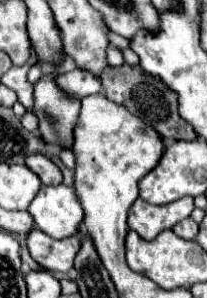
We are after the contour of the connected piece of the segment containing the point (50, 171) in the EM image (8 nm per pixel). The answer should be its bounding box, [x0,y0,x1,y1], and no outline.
[26,155,62,185]

